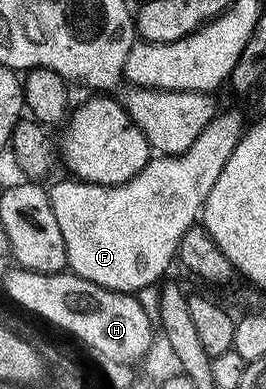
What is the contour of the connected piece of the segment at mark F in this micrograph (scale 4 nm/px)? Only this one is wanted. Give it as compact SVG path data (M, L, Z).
M238 109L219 111L184 153L151 157L146 166L125 183L104 186L67 178L50 184L47 187L47 198L64 238L63 253L69 271L112 291L136 294L145 287L155 285L167 270L170 260L172 262L175 259L184 231L197 221L204 200L216 182L216 177L223 171L228 156L242 138L245 128Z

